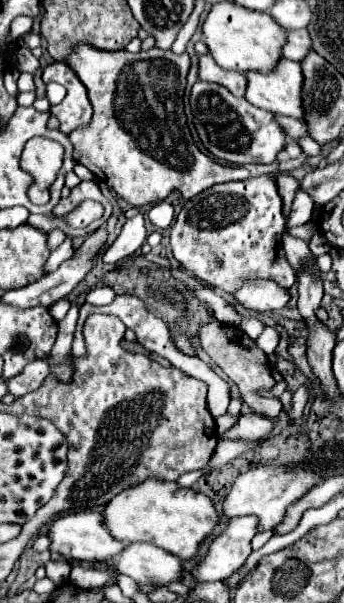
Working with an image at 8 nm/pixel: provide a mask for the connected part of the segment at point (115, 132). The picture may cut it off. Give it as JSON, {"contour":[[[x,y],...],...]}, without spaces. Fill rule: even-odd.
{"contour":[[[79,45],[67,63],[87,87],[93,105],[91,123],[79,127],[77,131],[73,131],[73,135],[69,135],[75,147],[73,159],[91,169],[97,179],[103,179],[117,195],[121,195],[133,207],[159,203],[171,191],[179,191],[183,199],[189,201],[217,183],[239,181],[251,175],[245,167],[219,165],[197,149],[187,127],[187,117],[183,113],[183,95],[187,87],[187,73],[191,67],[191,59],[187,53],[175,55],[173,51],[163,51],[157,47],[141,53],[129,53],[123,49],[111,53],[99,51],[91,45]]]}

